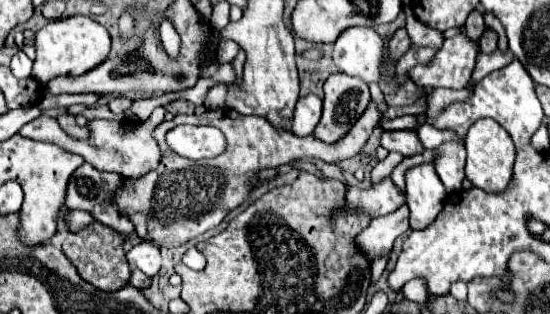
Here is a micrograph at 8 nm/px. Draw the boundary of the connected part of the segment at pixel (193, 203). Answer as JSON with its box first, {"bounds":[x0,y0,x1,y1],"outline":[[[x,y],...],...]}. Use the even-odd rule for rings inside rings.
{"bounds":[114,102,382,248],"outline":[[[370,102],[370,106],[366,108],[366,112],[356,120],[356,124],[350,128],[350,132],[342,138],[342,140],[336,140],[334,144],[326,144],[314,136],[306,136],[306,138],[300,138],[300,136],[294,136],[292,132],[286,132],[286,130],[276,130],[272,124],[268,124],[266,118],[258,118],[258,116],[244,116],[244,114],[238,114],[234,112],[232,108],[222,108],[222,110],[206,110],[204,114],[200,116],[174,116],[174,120],[164,120],[156,130],[154,130],[154,140],[158,142],[160,146],[160,152],[162,152],[162,164],[158,164],[158,168],[154,172],[148,172],[146,176],[140,176],[138,180],[126,180],[122,176],[122,184],[118,188],[118,192],[114,194],[114,204],[120,208],[120,214],[126,216],[134,228],[136,228],[136,234],[142,238],[142,240],[150,240],[152,244],[156,244],[158,248],[178,248],[182,246],[184,242],[188,242],[190,238],[196,238],[196,236],[202,236],[204,232],[208,230],[214,230],[216,226],[220,226],[220,222],[226,218],[226,214],[234,208],[238,208],[248,196],[250,192],[254,190],[256,182],[258,182],[258,170],[264,170],[264,168],[278,168],[282,164],[292,164],[300,158],[320,158],[324,162],[340,162],[340,160],[348,160],[352,156],[356,156],[366,140],[370,138],[374,126],[380,122],[382,118],[382,112],[378,108],[376,102]],[[178,124],[224,124],[224,134],[226,134],[226,140],[228,140],[228,148],[224,154],[212,158],[212,160],[188,160],[188,158],[180,158],[178,154],[174,154],[168,146],[166,146],[166,140],[164,140],[164,134],[168,130],[172,130],[174,126]]]}

